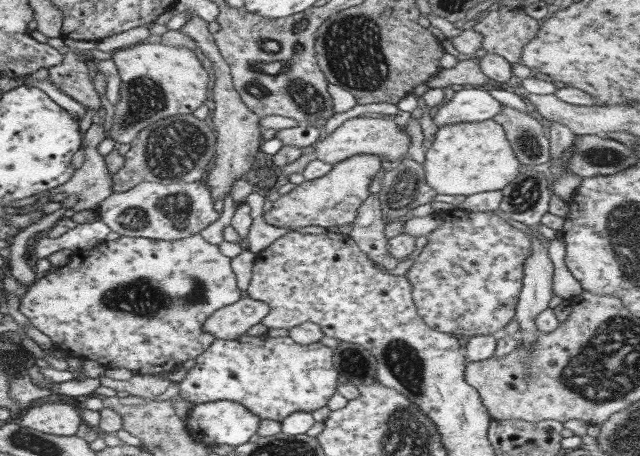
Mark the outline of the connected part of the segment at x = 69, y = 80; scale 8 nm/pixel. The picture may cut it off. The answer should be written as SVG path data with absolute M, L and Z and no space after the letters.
M64 50L62 62L48 68L48 79L66 95L84 105L85 110L99 110L102 106L98 92L92 85L93 70L80 53Z

